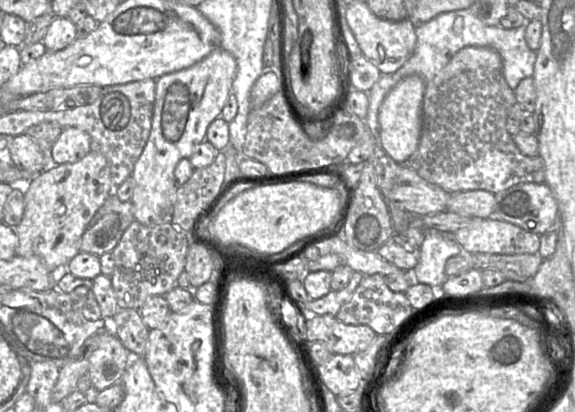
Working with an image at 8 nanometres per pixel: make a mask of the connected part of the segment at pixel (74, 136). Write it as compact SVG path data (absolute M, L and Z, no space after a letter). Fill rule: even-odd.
M63 128L49 151L49 164L75 163L91 152L90 136L77 128Z

